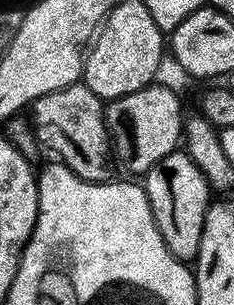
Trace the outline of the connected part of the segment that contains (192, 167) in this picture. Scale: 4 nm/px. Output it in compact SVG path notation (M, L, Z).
M184 150L166 154L166 158L159 160L142 176L142 187L154 214L156 229L162 234L170 254L185 262L195 261L202 242L204 219L210 203L208 182L204 176L205 171L197 167Z

